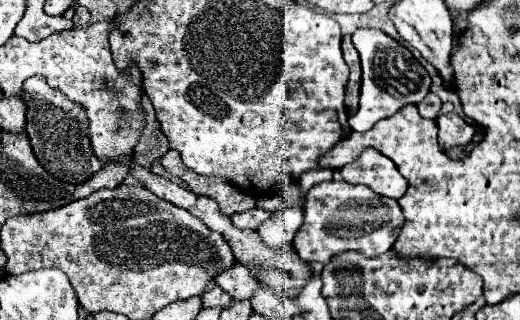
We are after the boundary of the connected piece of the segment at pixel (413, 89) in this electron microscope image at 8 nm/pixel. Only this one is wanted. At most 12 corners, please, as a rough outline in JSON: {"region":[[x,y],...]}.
{"region":[[379,28],[351,38],[363,66],[355,132],[427,96],[431,78]]}

